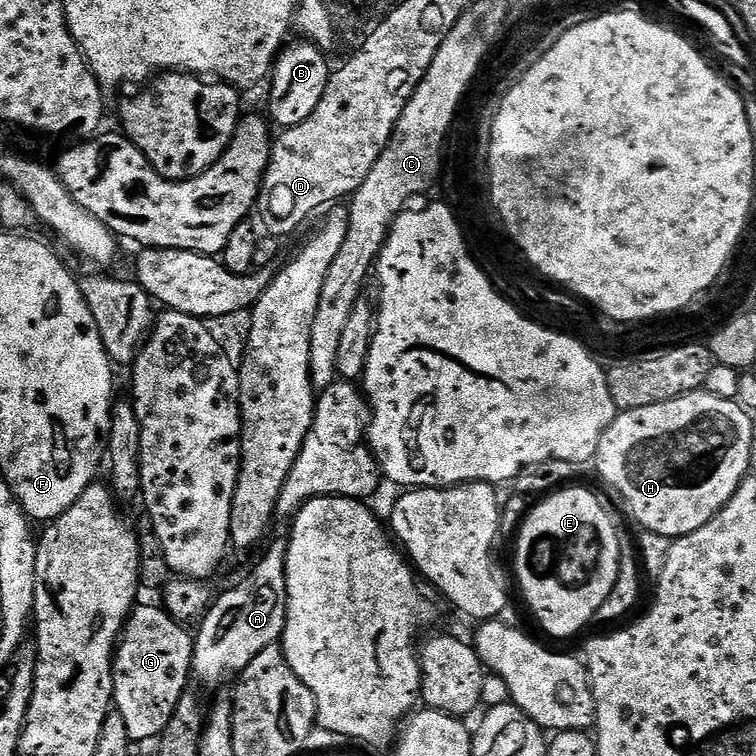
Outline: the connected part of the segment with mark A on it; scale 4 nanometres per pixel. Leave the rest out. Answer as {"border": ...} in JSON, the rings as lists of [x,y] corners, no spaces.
{"border":[[[281,542],[269,550],[249,580],[217,599],[199,621],[200,633],[194,636],[192,670],[204,684],[220,684],[231,676],[239,677],[262,650],[273,647],[283,637],[288,617],[288,545]]]}

